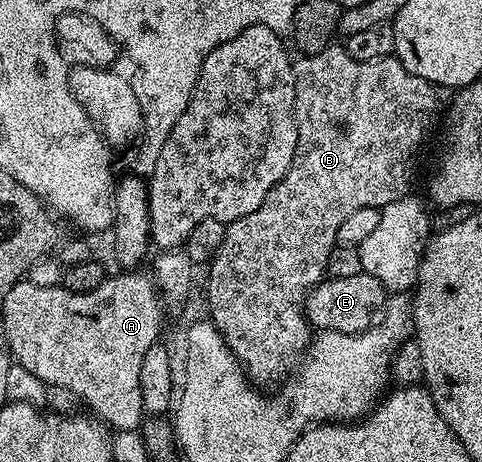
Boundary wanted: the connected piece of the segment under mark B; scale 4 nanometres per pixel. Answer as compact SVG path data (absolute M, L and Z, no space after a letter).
M334 44L328 46L323 52L298 57L293 63L293 75L295 76L297 143L295 144L295 156L291 160L291 168L287 168L283 180L279 180L279 184L275 184L275 188L267 192L263 204L259 204L255 212L226 225L223 244L219 244L219 252L207 266L210 314L208 317L216 326L217 331L224 336L225 343L229 345L237 361L241 363L250 383L257 388L266 388L265 386L271 385L272 382L284 383L285 379L290 377L295 363L308 351L311 327L309 319L305 316L305 298L309 294L309 289L326 277L327 256L331 256L334 246L338 245L337 237L343 220L347 220L351 212L359 212L359 208L380 208L410 193L409 173L413 170L413 157L416 156L417 149L420 148L421 141L424 140L425 133L428 132L429 125L433 122L433 113L437 110L438 91L433 83L407 72L407 68L403 68L403 64L396 56L375 60L355 60L345 51L344 45Z

